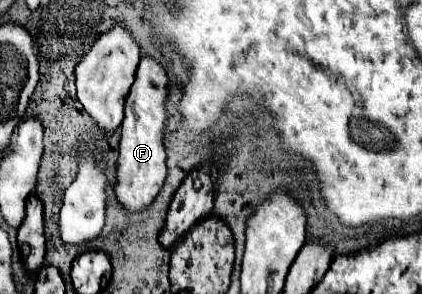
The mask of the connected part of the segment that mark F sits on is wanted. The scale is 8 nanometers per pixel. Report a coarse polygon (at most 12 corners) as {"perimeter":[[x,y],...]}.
{"perimeter":[[143,57],[127,95],[115,199],[161,191],[167,73]]}

